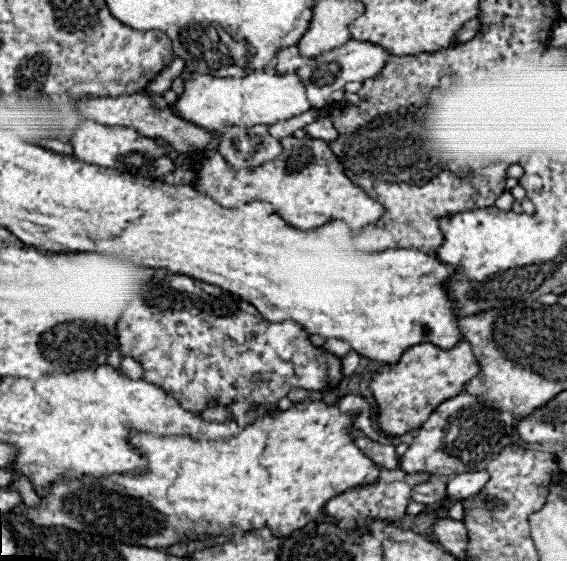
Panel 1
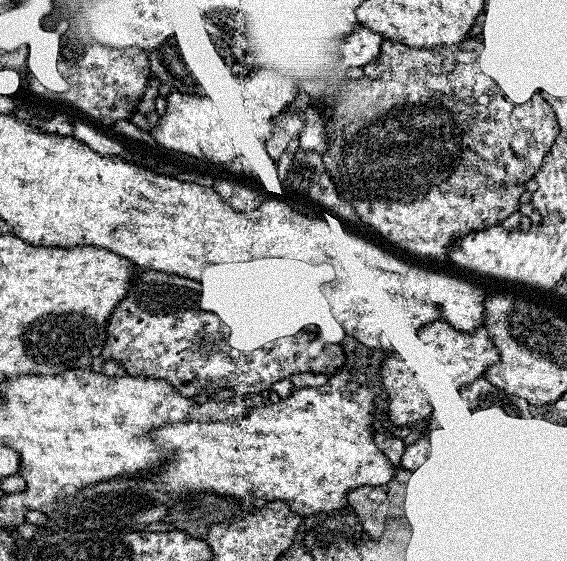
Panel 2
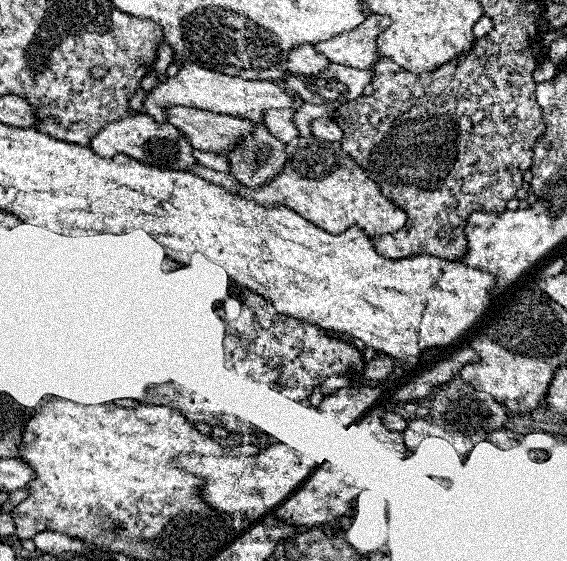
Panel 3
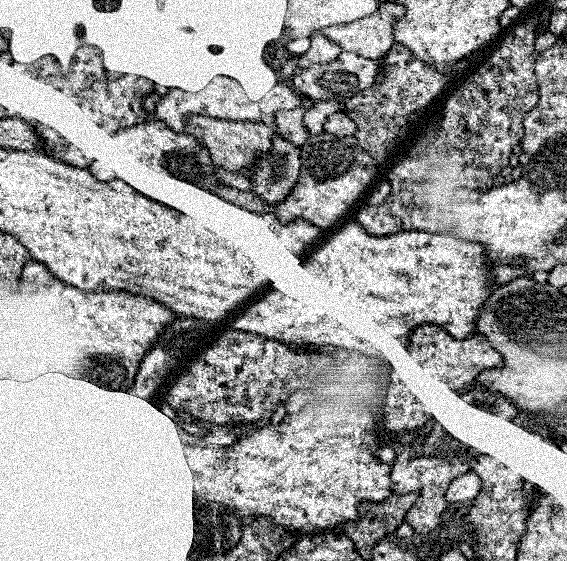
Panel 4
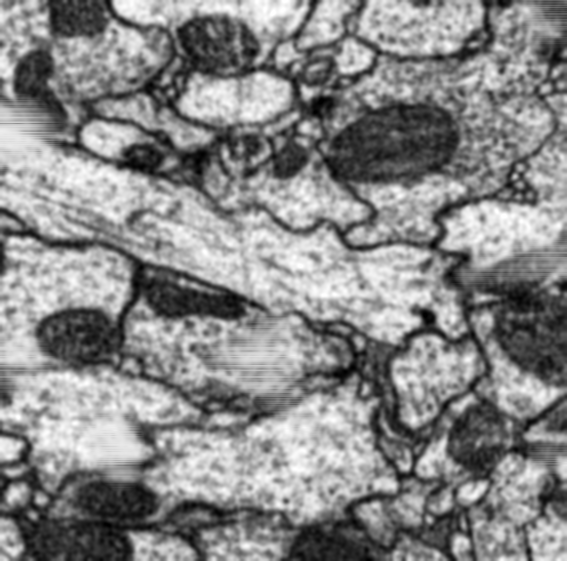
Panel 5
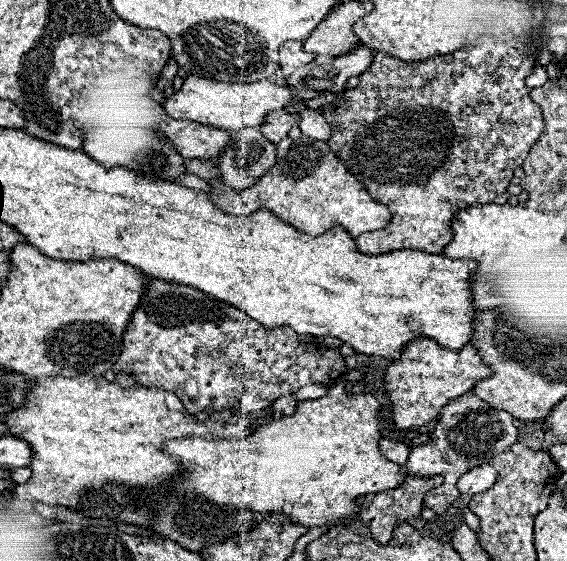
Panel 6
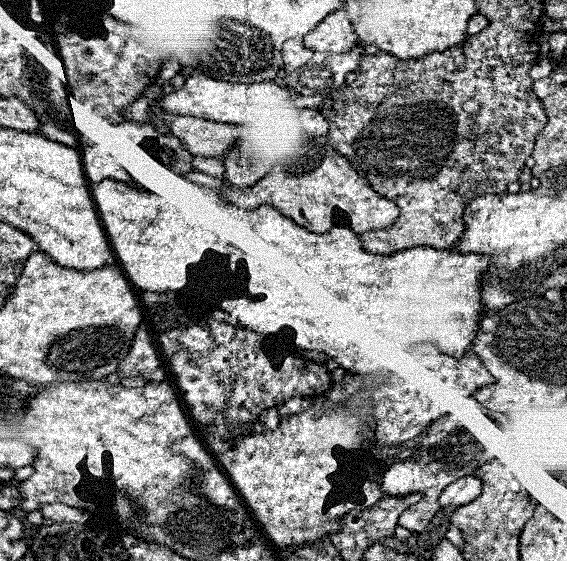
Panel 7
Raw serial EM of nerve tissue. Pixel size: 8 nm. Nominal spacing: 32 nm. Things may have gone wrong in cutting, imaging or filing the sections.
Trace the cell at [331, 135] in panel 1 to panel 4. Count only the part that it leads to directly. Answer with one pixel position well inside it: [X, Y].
[339, 124]

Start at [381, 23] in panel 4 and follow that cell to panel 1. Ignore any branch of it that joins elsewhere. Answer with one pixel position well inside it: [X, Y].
[329, 29]

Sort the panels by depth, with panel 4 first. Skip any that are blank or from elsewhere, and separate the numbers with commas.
4, 3, 7, 6, 2, 5, 1

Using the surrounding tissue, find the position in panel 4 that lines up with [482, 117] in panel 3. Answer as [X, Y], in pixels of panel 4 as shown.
[473, 87]

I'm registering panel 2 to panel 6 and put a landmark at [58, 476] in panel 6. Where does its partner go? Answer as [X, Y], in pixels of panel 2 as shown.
[53, 484]

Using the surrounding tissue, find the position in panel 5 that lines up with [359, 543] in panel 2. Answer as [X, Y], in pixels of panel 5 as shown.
[371, 556]

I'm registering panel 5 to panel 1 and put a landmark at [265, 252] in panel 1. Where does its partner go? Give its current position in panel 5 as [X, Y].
[262, 253]

